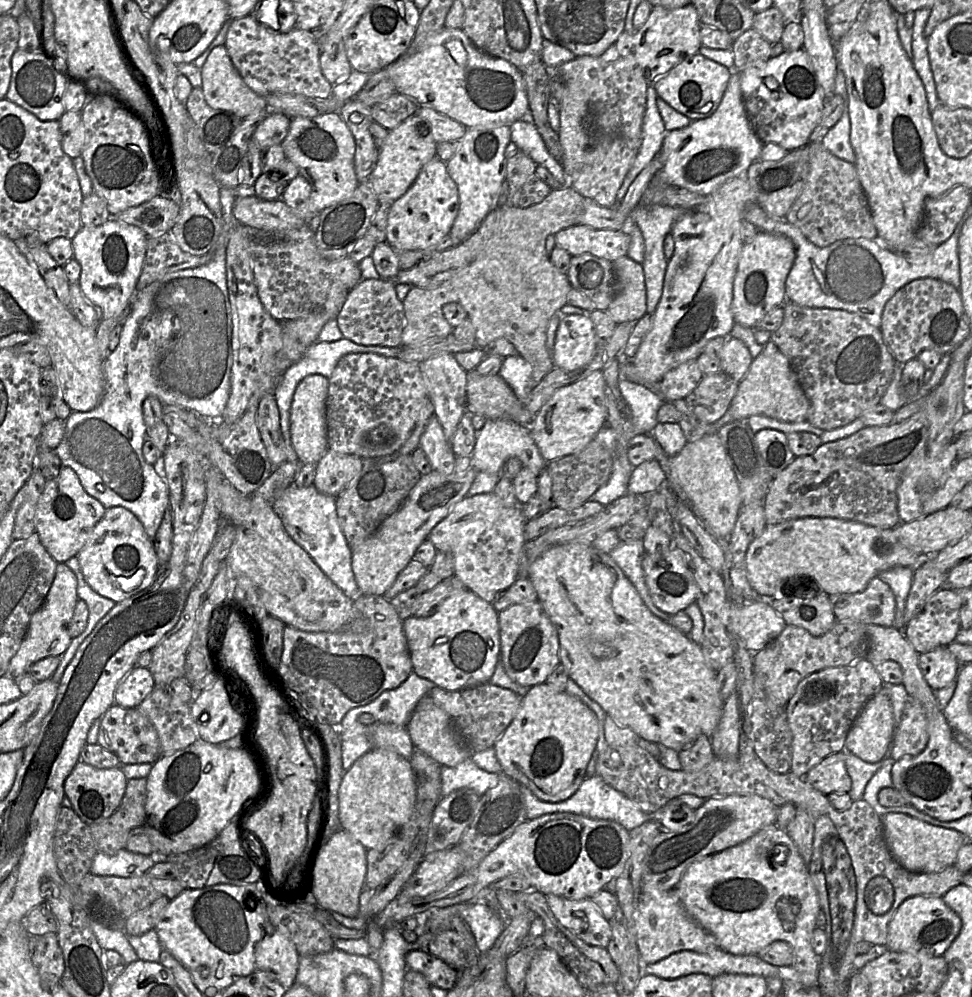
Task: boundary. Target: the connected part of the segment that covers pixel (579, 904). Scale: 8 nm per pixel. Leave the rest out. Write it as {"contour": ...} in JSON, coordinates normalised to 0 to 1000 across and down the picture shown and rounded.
{"contour":[[[562,898],[573,923],[604,947],[623,951],[629,943],[628,924],[622,922],[608,902],[587,903]]]}

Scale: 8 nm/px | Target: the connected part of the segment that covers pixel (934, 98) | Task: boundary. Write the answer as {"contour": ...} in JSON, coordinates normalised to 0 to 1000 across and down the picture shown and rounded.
{"contour":[[[949,8],[941,11],[939,30],[939,65],[945,74],[955,101],[955,109],[959,112],[966,104],[967,100],[963,91],[962,80],[958,69],[955,53],[955,37],[951,34],[951,29],[957,16],[958,9]]]}

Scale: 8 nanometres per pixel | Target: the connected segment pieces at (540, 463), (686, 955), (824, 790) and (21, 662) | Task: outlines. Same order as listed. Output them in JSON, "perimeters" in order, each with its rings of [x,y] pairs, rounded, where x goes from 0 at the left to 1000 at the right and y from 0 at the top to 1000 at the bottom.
{"perimeters":[[[[501,420],[499,426],[491,433],[491,441],[486,455],[486,468],[492,473],[516,477],[516,469],[524,459],[533,459],[537,468],[544,470],[552,478],[558,471],[563,469],[563,463],[559,460],[546,432],[526,421]]],[[[736,952],[728,956],[718,956],[710,953],[695,955],[677,965],[664,967],[664,975],[683,982],[694,982],[713,976],[722,976],[733,981],[742,977],[780,978],[789,983],[801,979],[802,972],[784,963],[780,958],[755,958],[743,952]]],[[[870,754],[848,760],[827,778],[828,783],[847,797],[873,795],[877,782],[869,765]]],[[[59,565],[58,576],[42,609],[33,617],[27,637],[9,665],[9,676],[20,680],[32,666],[52,658],[63,659],[73,645],[71,626],[74,622],[79,597],[79,581],[67,565]]]]}

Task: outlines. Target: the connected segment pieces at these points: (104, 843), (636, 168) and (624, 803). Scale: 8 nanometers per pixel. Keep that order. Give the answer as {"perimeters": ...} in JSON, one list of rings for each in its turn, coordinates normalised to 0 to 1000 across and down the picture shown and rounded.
{"perimeters":[[[[151,780],[133,781],[121,811],[107,823],[93,827],[100,854],[117,858],[129,852],[133,835],[150,824]]],[[[667,84],[665,91],[665,110],[660,124],[659,146],[649,170],[643,177],[639,188],[635,193],[634,200],[636,204],[642,200],[646,189],[654,178],[672,158],[678,155],[681,148],[686,131],[676,107],[676,97],[674,89]]],[[[614,776],[603,779],[594,793],[586,800],[578,804],[558,803],[540,788],[536,788],[536,794],[540,804],[542,822],[547,822],[565,815],[586,814],[610,821],[632,823],[648,834],[667,822],[676,822],[677,817],[660,811],[653,803],[626,787]]]]}

